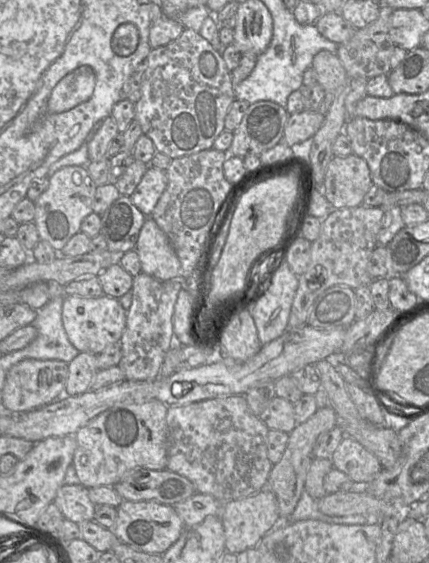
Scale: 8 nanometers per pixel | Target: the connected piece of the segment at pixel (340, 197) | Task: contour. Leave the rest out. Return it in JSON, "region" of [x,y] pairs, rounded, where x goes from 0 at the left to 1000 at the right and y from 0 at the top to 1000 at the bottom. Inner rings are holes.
{"region":[[[818,274],[776,279],[755,313],[755,348],[781,371],[832,368],[869,329],[855,288]]]}

